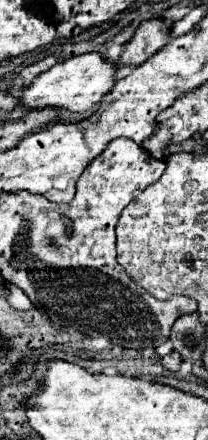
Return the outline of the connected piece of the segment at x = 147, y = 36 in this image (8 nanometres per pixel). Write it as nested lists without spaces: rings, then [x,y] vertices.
[[[161,18],[141,22],[135,36],[129,40],[125,52],[119,56],[119,64],[143,64],[155,52],[159,52],[171,38],[171,26]]]

